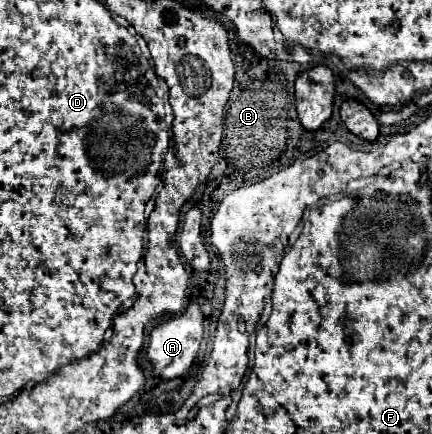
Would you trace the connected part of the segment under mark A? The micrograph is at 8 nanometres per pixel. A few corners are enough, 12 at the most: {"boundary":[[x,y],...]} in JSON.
{"boundary":[[200,306],[150,332],[146,358],[162,380],[184,376],[200,348]]}

